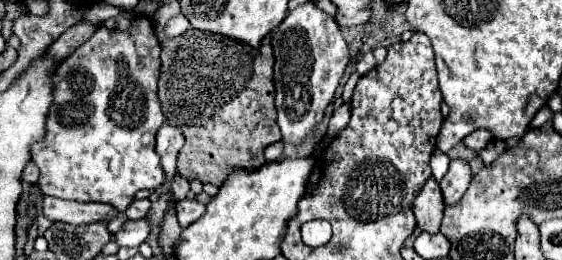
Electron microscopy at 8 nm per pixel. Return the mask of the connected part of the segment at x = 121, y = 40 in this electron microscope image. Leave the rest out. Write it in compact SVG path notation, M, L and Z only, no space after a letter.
M138 16L138 18L134 18L134 22L130 24L128 30L108 30L106 26L98 26L94 36L90 36L90 40L86 40L82 46L78 46L78 50L74 50L74 54L70 54L56 68L56 72L54 72L54 100L52 100L48 116L46 116L46 136L32 146L32 160L40 168L38 186L44 196L56 196L62 200L76 200L76 202L108 202L116 210L124 212L138 190L142 190L142 188L154 190L164 182L164 170L160 166L158 154L154 152L156 132L164 124L164 114L162 114L158 94L156 94L156 84L158 84L158 76L160 76L160 54L162 54L162 46L158 42L158 36L154 32L150 18Z

